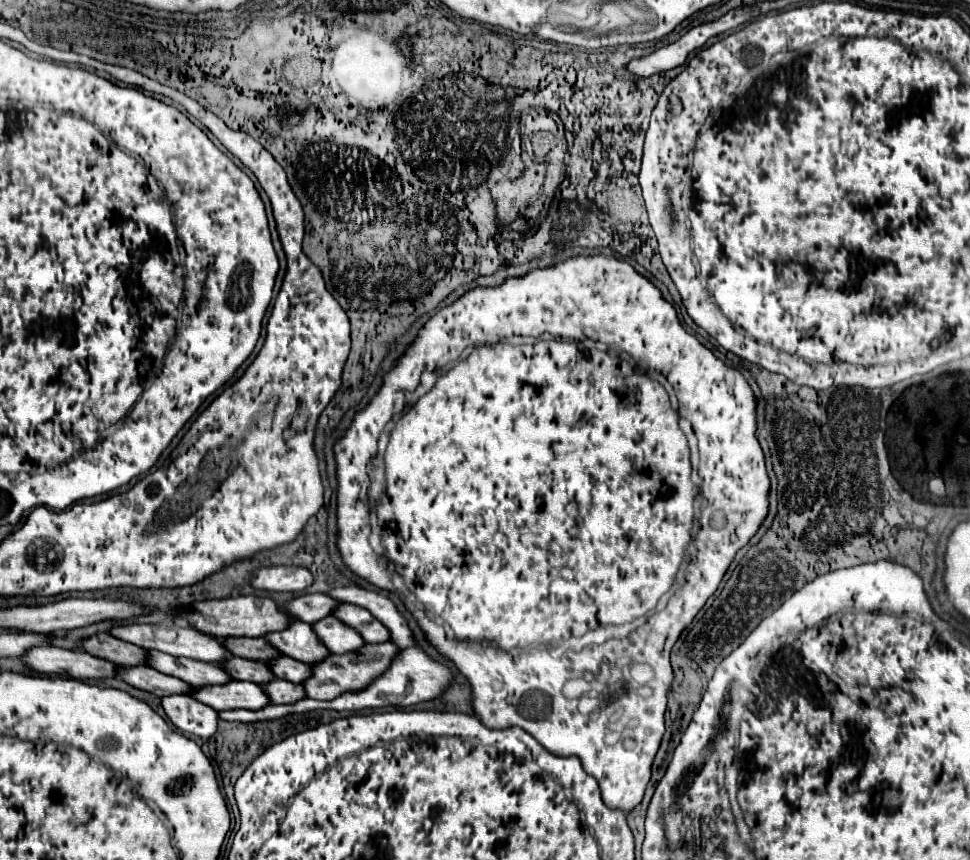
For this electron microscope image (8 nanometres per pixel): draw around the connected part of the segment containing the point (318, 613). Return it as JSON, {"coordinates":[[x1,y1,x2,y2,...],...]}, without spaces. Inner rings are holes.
{"coordinates":[[314,593,314,595,300,595,290,601,284,601,280,609,284,609,284,605,288,605,292,613,296,613,298,621,312,623,312,621,318,621,320,617,328,617,332,609,338,605,338,601,334,601,330,595]]}

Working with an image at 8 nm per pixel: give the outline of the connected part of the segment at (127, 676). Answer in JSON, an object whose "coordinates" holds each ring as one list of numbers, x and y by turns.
{"coordinates":[[136,665,136,667,116,667,116,675,126,681,128,685,136,687,136,689,142,689,142,691,148,691,148,693,154,693,158,697,164,697,164,695,174,695,174,693,190,693,192,691,192,685,176,679,176,677,170,677,170,675,164,675,152,667,146,667,146,665]]}

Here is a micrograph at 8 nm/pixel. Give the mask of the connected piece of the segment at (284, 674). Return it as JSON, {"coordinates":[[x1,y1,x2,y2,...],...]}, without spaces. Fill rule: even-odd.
{"coordinates":[[286,655,276,657,276,661,266,661,268,669,272,669,272,675,276,679,286,679,292,683,300,683,310,675,310,665,308,663,300,663,296,659,290,659]]}

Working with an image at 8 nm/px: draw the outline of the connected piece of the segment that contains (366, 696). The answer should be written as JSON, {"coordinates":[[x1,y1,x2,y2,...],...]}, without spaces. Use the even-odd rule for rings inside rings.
{"coordinates":[[408,647,402,649,390,669,386,673,382,673,380,677,376,677,368,687,360,689,360,691,346,691,336,699,330,701,316,701,316,699,300,699,292,705,266,705,264,709,258,711,248,711,248,709,232,709,232,711,220,711,218,717,224,721,244,721,244,723,254,723,254,721,270,721,270,719,278,719,290,713,306,713,306,711,314,711,314,709,334,709,334,711,360,711,360,709,378,709,378,707,388,707,388,705,400,705,400,707,408,707,408,705,416,705,420,701,430,701,434,697,438,697,446,685,452,681,452,673,440,663,430,659,422,649,418,647]]}

